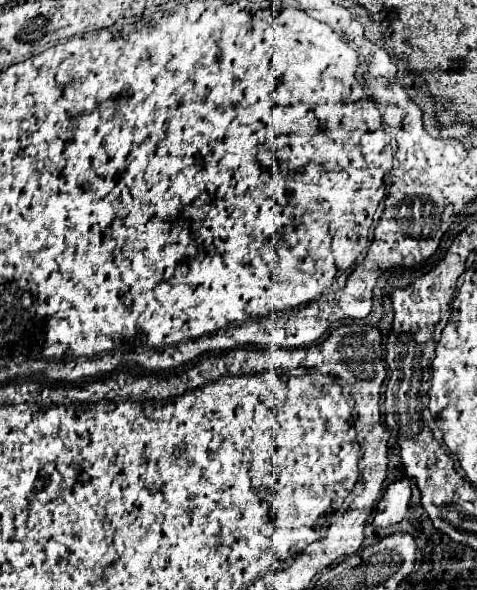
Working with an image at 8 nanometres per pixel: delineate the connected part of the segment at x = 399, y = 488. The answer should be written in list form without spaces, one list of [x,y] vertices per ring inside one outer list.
[[[400,479],[400,481],[390,483],[386,487],[382,499],[376,505],[376,515],[374,515],[372,527],[378,531],[378,529],[398,525],[404,519],[404,515],[408,513],[410,495],[412,495],[412,491],[410,491],[408,479]]]

